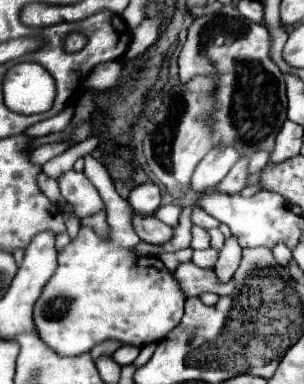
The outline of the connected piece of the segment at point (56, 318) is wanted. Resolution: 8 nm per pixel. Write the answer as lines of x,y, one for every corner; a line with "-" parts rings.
86,154
84,162
84,174
106,204
110,232
102,238
92,228
80,226
78,236
58,252
58,268
34,304
34,326
40,340
64,358
86,354
106,340
118,340
130,346
158,342
180,324
186,302
170,270
158,260
134,252
140,238
130,226
132,210
130,204
116,194
106,168
92,158
92,154

